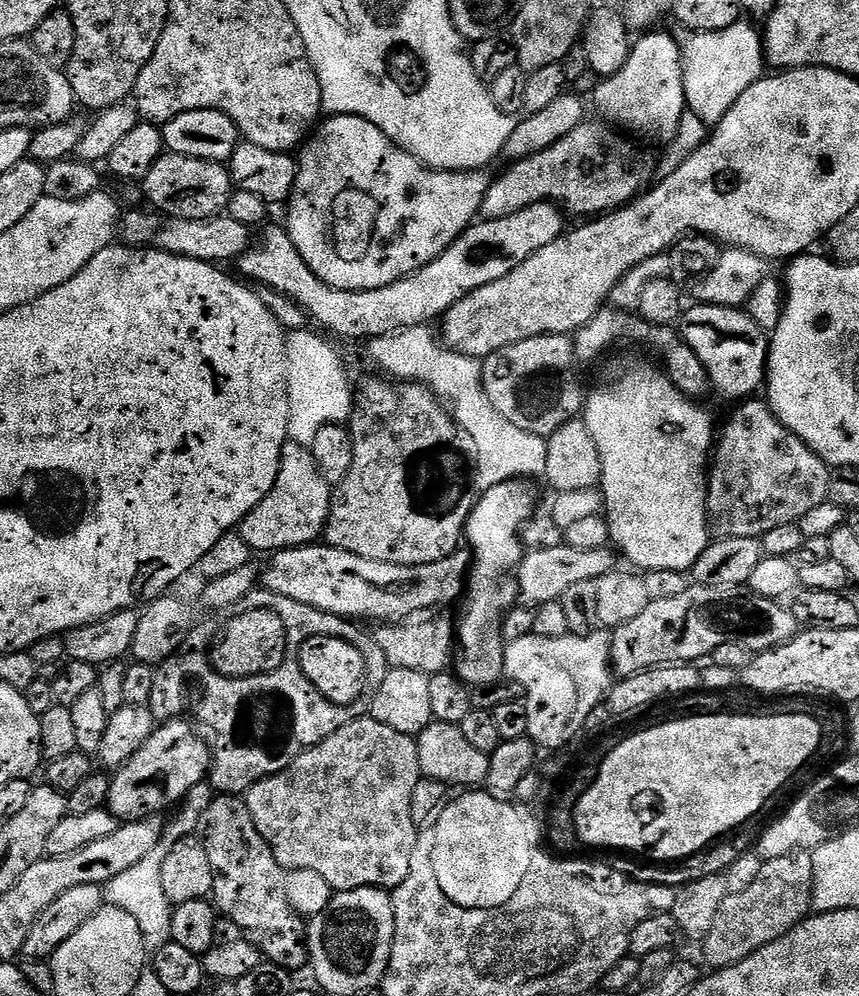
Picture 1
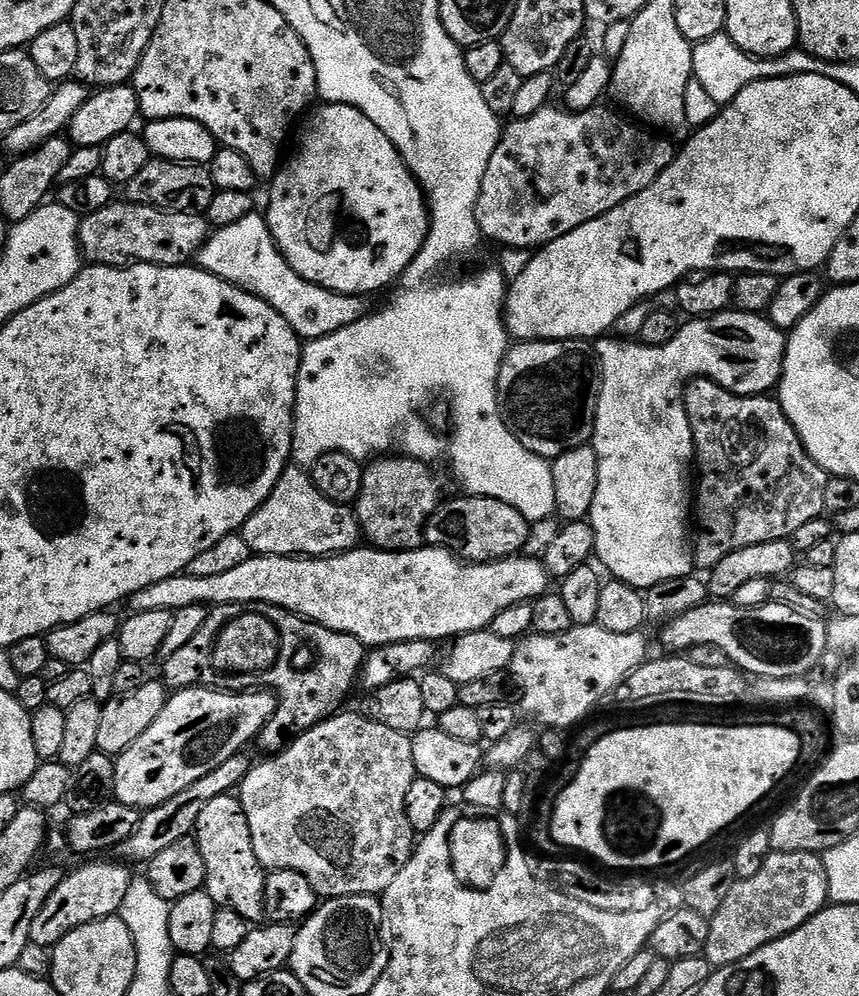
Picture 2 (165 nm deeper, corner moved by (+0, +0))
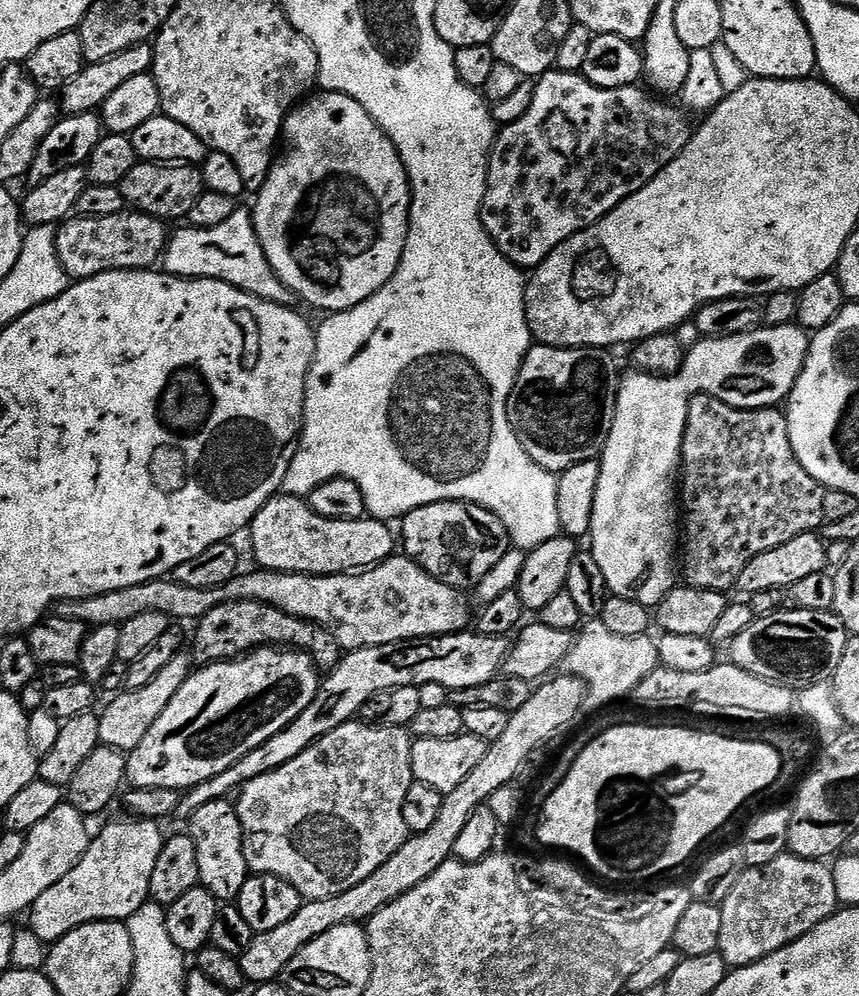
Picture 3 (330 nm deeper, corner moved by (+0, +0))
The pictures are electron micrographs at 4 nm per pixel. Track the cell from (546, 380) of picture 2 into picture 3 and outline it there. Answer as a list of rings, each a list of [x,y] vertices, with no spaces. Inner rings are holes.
[[[536,344],[528,349],[508,399],[508,417],[518,442],[522,442],[526,454],[538,466],[559,474],[578,462],[597,459],[603,452],[606,438],[610,438],[610,426],[614,426],[616,391],[622,379],[621,373],[616,373],[612,355],[603,348],[551,348]]]

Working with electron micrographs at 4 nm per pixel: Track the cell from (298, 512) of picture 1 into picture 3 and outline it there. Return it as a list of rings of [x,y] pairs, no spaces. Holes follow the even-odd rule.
[[[287,494],[272,496],[262,510],[252,519],[252,552],[261,569],[266,572],[293,572],[294,574],[310,574],[311,576],[339,576],[341,574],[355,574],[366,568],[374,568],[384,563],[393,555],[398,540],[387,523],[383,520],[365,518],[363,520],[335,520],[322,518],[308,504],[307,499]]]

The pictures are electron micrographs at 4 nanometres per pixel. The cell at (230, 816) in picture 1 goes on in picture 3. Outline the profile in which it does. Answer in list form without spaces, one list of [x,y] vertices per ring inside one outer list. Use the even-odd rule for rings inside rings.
[[[228,798],[206,802],[206,806],[194,810],[192,817],[186,821],[186,832],[198,849],[198,874],[202,887],[214,894],[217,901],[235,901],[250,875],[244,853],[244,831],[235,803]]]

